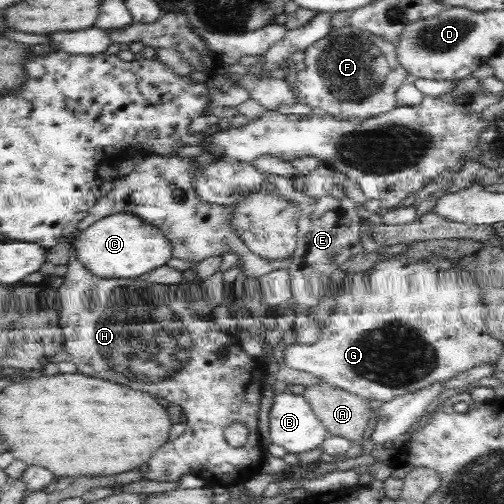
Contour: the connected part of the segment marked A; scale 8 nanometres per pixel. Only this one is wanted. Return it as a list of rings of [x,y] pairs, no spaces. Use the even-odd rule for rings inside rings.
[[[321,381],[320,383],[305,385],[301,392],[305,401],[309,403],[309,407],[317,416],[318,421],[327,430],[328,435],[336,435],[346,437],[350,442],[358,441],[362,438],[370,420],[369,401],[348,391],[336,388],[330,383]]]

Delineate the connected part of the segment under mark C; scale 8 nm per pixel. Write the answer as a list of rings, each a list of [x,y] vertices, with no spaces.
[[[125,213],[112,214],[94,222],[79,235],[74,235],[70,243],[77,261],[100,279],[138,278],[165,266],[172,257],[170,240],[161,230]]]

